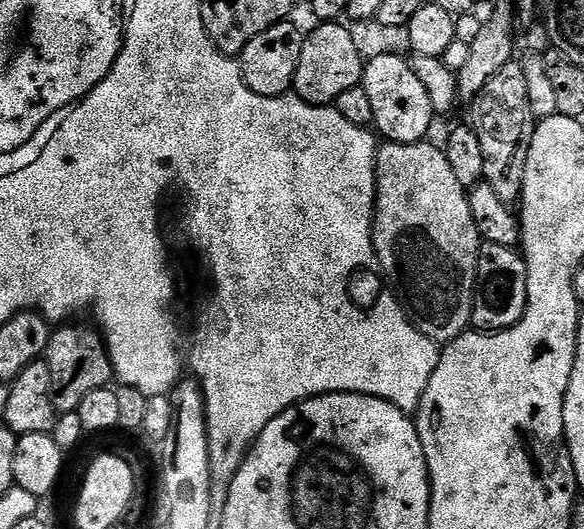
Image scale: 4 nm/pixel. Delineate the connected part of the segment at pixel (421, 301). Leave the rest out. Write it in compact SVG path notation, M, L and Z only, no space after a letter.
M432 141L423 143L390 143L385 142L379 148L376 156L376 217L372 221L372 244L376 250L376 261L379 270L384 270L384 275L388 278L391 290L397 299L408 312L408 318L416 324L421 333L427 339L433 339L438 345L447 345L452 340L457 339L459 335L465 334L469 330L472 321L472 302L476 292L476 262L480 256L482 240L478 229L474 225L474 213L470 213L469 192L458 181L454 169L450 169L447 150L438 148L432 144Z

